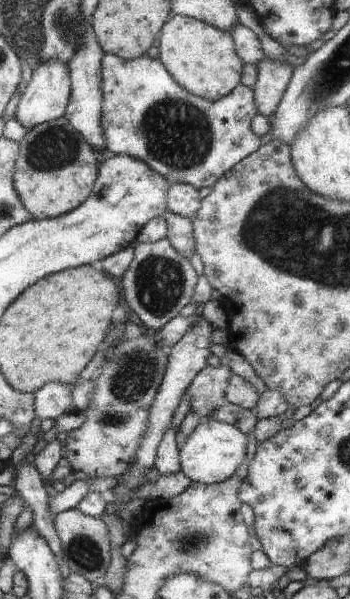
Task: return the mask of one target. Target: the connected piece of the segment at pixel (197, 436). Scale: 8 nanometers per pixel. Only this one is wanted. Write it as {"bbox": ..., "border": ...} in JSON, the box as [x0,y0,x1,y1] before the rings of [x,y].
{"bbox":[181,420,248,485],"border":[[[210,420],[198,425],[181,450],[181,465],[193,482],[213,485],[232,478],[241,468],[248,452],[248,438],[237,426],[224,421]]]}

